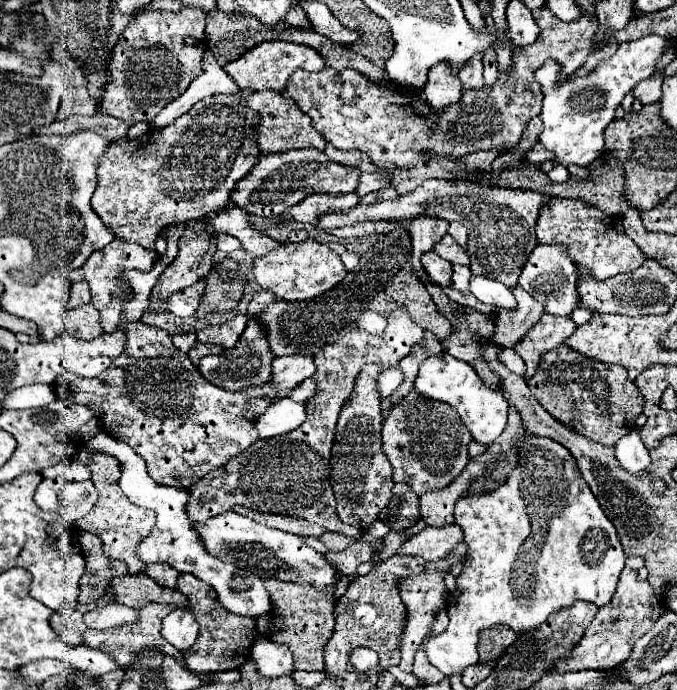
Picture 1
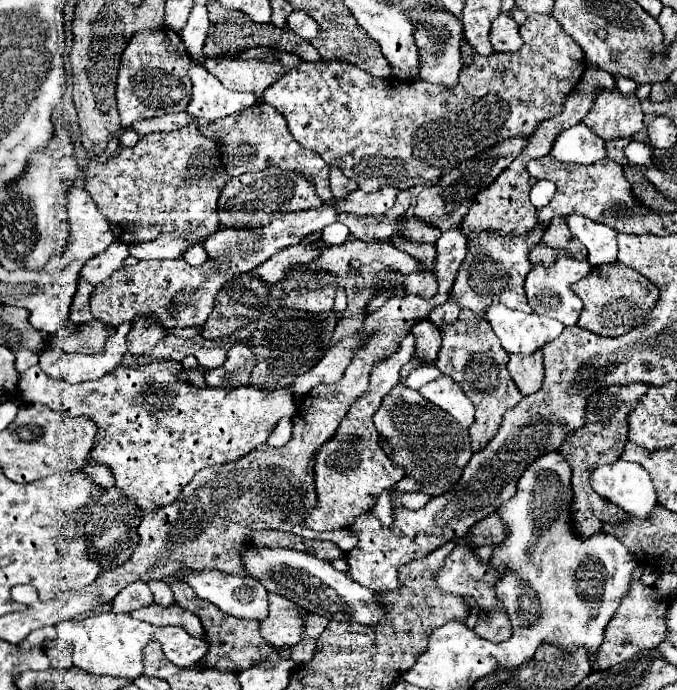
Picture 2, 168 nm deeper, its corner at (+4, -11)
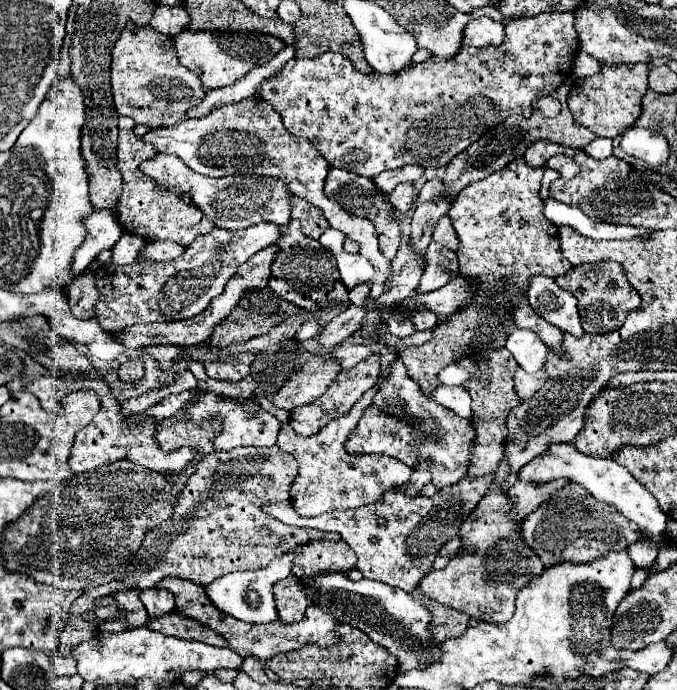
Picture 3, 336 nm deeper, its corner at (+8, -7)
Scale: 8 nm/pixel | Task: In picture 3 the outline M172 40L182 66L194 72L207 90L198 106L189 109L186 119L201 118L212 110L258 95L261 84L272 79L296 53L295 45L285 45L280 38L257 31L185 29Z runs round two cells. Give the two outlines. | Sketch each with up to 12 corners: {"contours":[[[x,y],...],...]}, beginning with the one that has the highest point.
{"contours":[[[257,31],[172,37],[206,90],[233,84],[286,45]],[[286,45],[269,62],[246,72],[233,84],[207,90],[186,119],[258,95],[294,58]]]}

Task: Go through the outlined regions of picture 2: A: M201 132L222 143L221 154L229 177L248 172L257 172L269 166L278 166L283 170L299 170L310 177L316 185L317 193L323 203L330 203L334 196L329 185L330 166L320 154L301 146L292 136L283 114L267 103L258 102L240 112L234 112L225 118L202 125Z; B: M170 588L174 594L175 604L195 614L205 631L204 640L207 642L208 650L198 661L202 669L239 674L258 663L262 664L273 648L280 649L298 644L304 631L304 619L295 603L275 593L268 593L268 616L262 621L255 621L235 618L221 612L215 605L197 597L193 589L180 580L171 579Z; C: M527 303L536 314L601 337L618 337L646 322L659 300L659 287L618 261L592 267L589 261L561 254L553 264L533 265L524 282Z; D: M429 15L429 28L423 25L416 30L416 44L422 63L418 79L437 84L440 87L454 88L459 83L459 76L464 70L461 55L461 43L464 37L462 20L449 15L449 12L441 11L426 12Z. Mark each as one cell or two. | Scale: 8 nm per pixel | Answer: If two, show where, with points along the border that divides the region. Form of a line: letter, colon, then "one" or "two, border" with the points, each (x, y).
A: one
B: two, border (260, 621), (260, 636), (272, 648)
C: two, border (592, 267), (581, 279), (578, 279), (570, 286), (570, 289), (582, 303), (576, 324)
D: one

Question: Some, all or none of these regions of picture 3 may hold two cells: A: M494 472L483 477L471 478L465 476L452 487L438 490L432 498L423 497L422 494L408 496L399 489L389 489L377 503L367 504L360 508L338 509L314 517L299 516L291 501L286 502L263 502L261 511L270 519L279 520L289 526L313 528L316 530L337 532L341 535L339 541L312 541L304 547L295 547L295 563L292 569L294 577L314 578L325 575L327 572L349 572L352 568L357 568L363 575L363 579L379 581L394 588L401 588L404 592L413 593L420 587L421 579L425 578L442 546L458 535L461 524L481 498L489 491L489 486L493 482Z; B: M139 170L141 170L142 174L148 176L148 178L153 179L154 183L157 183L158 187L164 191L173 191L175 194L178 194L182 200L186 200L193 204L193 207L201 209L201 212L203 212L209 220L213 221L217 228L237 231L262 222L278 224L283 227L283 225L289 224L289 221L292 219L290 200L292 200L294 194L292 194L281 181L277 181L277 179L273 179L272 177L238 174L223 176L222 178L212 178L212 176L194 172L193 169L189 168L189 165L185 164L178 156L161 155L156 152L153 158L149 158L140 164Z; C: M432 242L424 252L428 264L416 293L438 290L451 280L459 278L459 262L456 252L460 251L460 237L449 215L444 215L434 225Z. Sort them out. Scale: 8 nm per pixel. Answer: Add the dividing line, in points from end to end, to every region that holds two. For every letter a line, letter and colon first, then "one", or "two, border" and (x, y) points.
A: two, border (340, 539), (354, 552), (357, 559), (356, 567)
B: one
C: two, border (432, 241), (435, 240), (455, 252)

